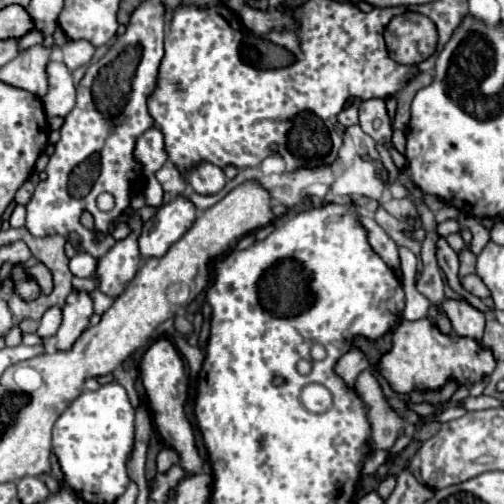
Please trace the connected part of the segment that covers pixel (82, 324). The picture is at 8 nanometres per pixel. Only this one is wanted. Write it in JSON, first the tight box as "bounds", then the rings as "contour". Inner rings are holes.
{"bounds":[57,291,93,351],"contour":[[[71,291],[63,307],[63,323],[57,331],[57,349],[67,351],[73,347],[77,337],[87,329],[89,317],[93,315],[93,299],[87,291]]]}

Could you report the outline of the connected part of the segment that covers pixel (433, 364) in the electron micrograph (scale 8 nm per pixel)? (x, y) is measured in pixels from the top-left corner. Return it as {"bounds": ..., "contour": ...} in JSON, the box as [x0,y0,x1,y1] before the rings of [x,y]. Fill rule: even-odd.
{"bounds":[379,319,495,393],"contour":[[[403,319],[393,331],[393,347],[381,357],[379,373],[399,393],[411,393],[413,389],[427,391],[439,389],[449,377],[455,377],[461,385],[479,381],[483,375],[493,373],[495,359],[489,349],[469,337],[443,335],[429,319],[407,321]]]}

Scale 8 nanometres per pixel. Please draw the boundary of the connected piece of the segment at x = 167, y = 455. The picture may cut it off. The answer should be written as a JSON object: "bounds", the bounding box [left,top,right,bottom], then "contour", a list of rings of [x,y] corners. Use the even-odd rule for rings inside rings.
{"bounds":[157,447,179,473],"contour":[[[163,447],[157,455],[157,471],[159,473],[167,473],[175,463],[179,463],[179,455],[175,453],[175,449]]]}

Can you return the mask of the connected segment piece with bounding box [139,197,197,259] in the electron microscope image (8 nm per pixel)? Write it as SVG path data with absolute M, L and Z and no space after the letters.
M175 197L143 225L139 237L139 253L143 259L163 257L169 247L193 225L197 209L185 197Z

